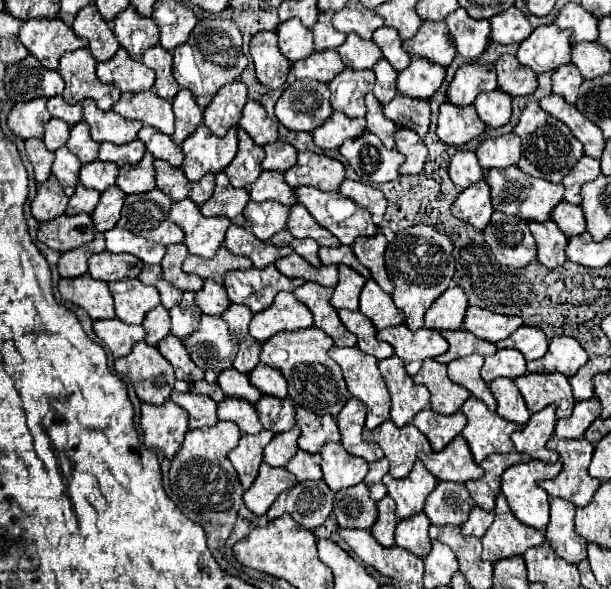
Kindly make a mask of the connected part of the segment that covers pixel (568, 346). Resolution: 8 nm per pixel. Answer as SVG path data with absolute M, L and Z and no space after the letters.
M556 336L550 340L548 352L542 358L528 362L528 372L560 372L570 378L586 362L588 354L584 352L576 338Z

